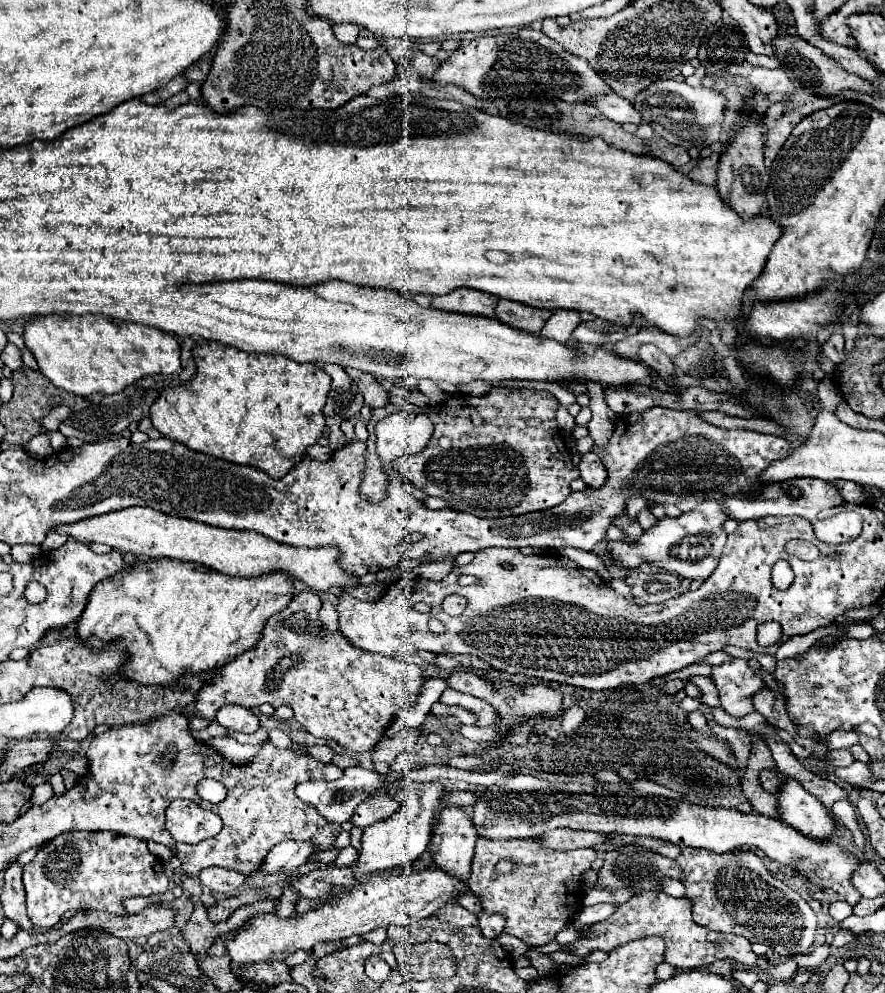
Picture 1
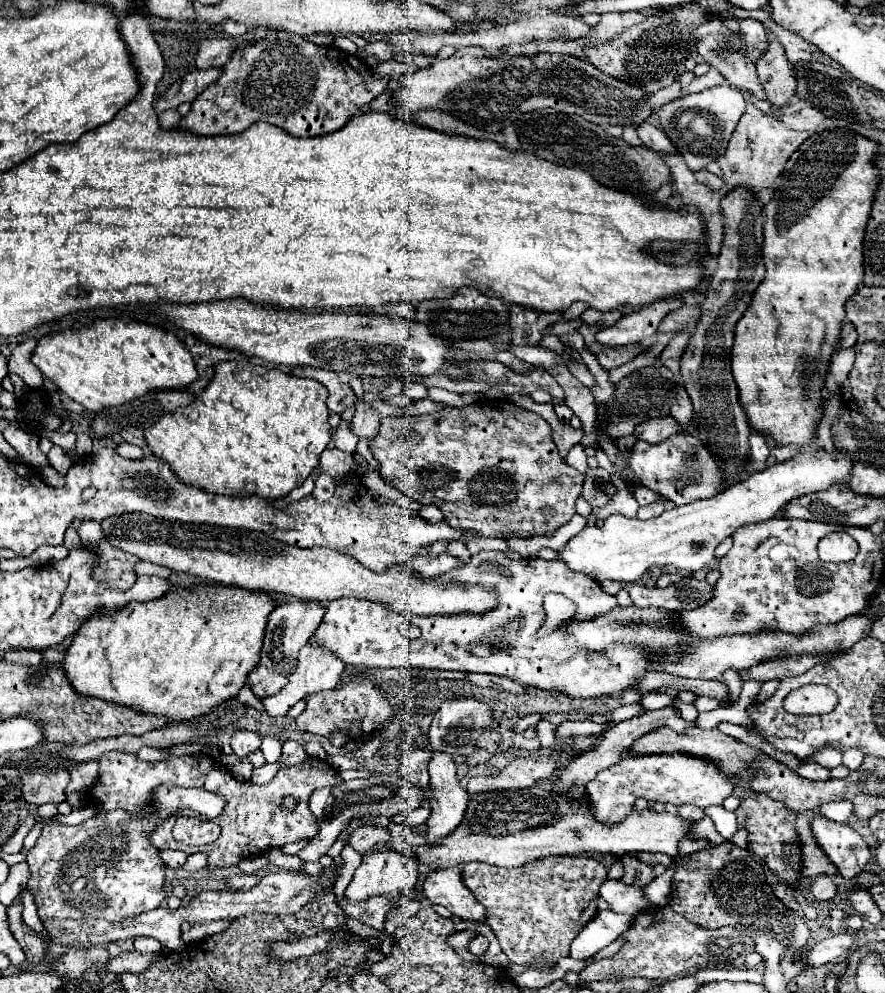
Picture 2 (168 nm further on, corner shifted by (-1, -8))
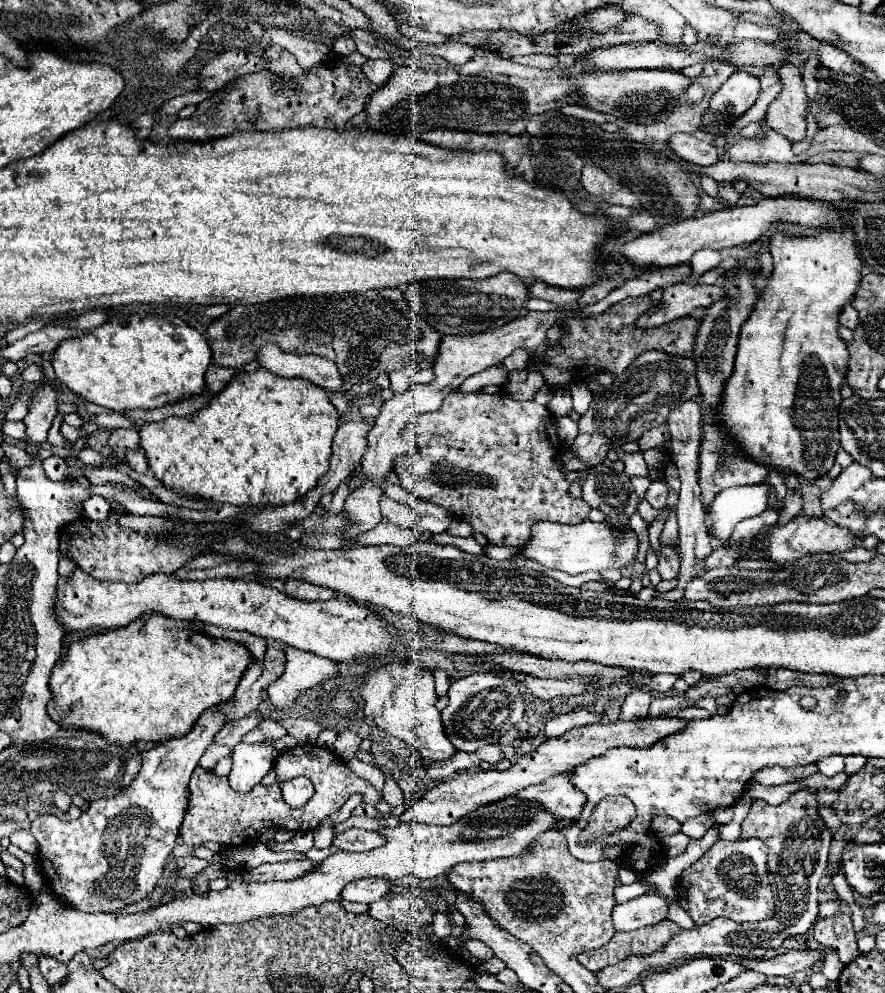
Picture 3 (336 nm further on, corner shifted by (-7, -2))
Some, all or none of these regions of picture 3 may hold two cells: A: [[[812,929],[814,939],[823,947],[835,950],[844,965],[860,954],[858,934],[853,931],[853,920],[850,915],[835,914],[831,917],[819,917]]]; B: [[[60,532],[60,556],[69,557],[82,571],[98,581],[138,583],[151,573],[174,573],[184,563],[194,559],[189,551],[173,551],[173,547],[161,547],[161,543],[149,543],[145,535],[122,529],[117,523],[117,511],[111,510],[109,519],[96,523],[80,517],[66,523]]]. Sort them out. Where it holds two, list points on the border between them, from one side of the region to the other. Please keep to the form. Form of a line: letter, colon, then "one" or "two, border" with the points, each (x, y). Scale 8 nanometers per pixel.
A: one
B: one

